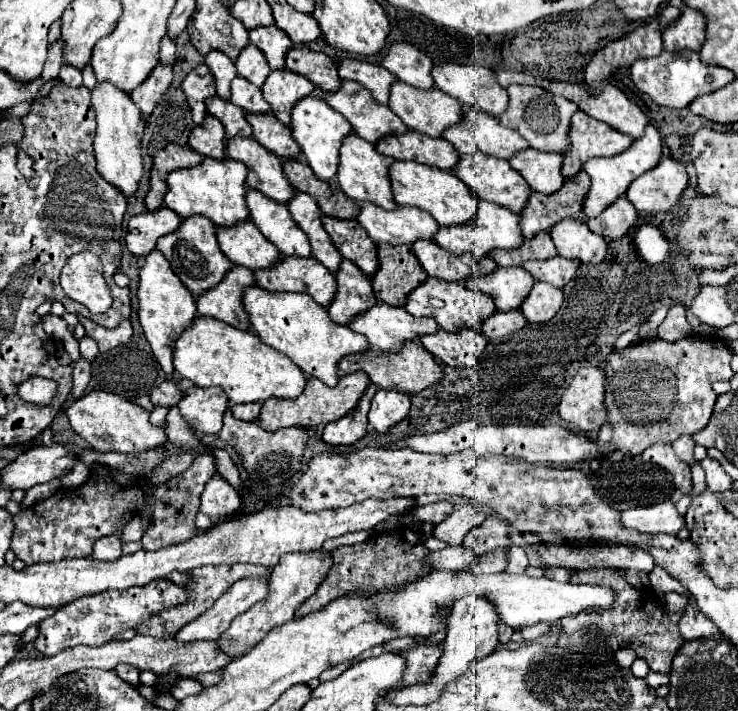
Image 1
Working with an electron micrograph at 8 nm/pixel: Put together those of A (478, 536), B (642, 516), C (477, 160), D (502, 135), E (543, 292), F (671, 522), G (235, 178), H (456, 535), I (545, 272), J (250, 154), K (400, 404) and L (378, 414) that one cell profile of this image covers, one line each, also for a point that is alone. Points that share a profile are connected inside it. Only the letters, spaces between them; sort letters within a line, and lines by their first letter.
A
B F
C
D
E
G
H
I
J
K L

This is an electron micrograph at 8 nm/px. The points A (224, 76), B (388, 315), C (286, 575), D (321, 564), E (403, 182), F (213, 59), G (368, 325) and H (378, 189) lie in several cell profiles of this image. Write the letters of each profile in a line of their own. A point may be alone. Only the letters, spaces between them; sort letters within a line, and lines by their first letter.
A F
B G
C D
E
H

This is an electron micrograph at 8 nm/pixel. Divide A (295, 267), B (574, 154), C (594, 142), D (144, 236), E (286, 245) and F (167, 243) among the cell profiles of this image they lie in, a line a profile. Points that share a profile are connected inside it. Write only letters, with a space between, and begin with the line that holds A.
A
B C
D
E
F

